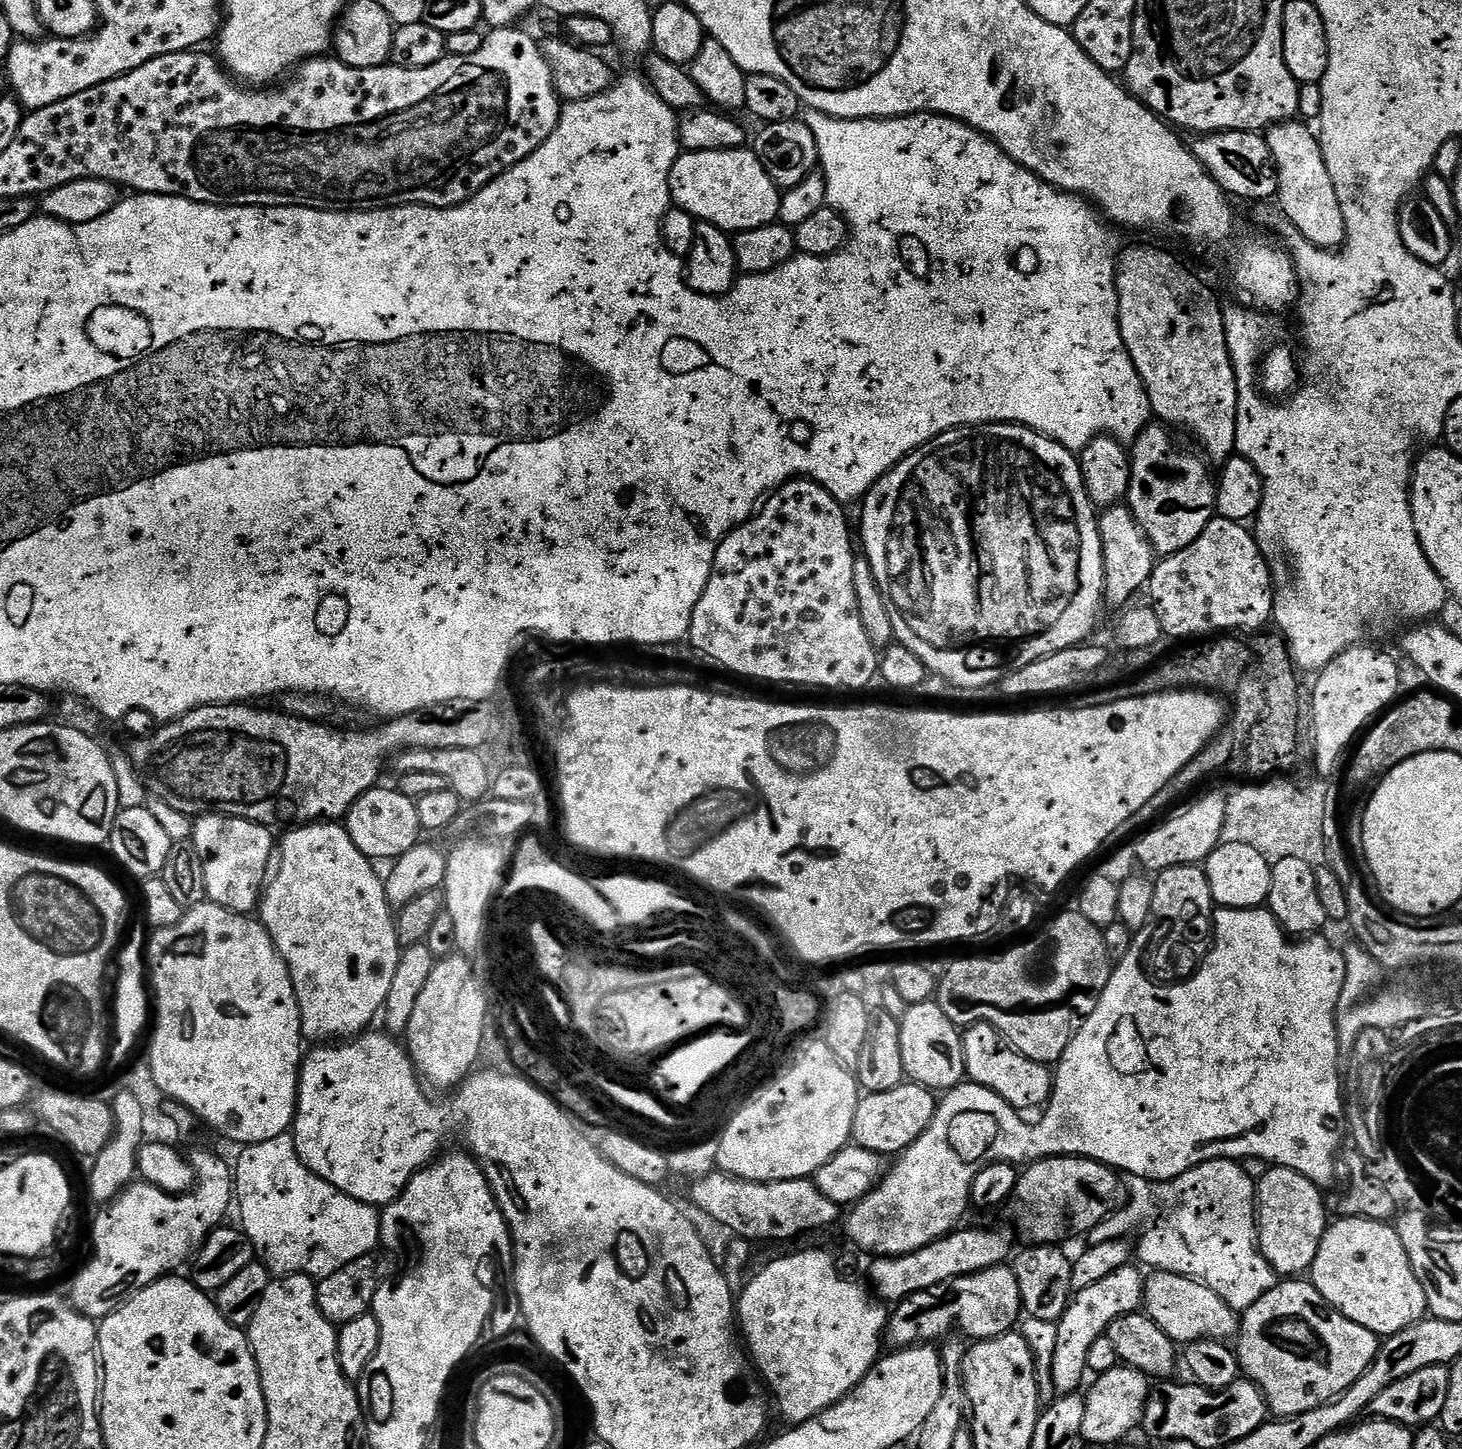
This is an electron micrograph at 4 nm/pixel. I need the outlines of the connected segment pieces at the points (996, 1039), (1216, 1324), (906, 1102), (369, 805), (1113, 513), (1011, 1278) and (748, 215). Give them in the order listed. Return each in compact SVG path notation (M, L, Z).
M973 1024L965 1027L962 1035L964 1037L964 1071L971 1083L989 1088L1014 1110L1036 1107L1039 1109L1051 1100L1054 1072L1049 1065L1039 1064L1023 1056L1021 1052L1009 1046L996 1028L989 1024Z
M1156 1270L1153 1276L1149 1275L1144 1282L1143 1311L1157 1326L1177 1345L1193 1344L1196 1340L1219 1340L1228 1342L1235 1337L1238 1331L1238 1314L1210 1286L1206 1286L1200 1280L1194 1280L1191 1276L1180 1276L1176 1272L1167 1270Z
M903 1082L881 1092L868 1092L856 1105L852 1123L852 1140L855 1147L881 1154L903 1152L930 1126L938 1103L937 1097L932 1096L935 1096L933 1089L911 1082Z
M377 786L362 794L346 817L346 827L354 846L358 846L364 856L376 862L395 861L397 856L413 848L422 836L415 799L403 796L395 787L384 787Z
M1123 503L1105 508L1099 513L1100 537L1102 538L1102 554L1104 555L1104 604L1107 607L1123 609L1128 599L1136 591L1143 589L1152 577L1158 558L1144 537L1132 512Z
M997 1266L935 1284L899 1301L888 1317L886 1340L896 1350L910 1348L921 1342L936 1342L955 1332L973 1341L989 1340L1013 1331L1021 1316L1022 1305L1016 1276L1011 1267Z
M747 147L684 152L672 167L670 190L675 207L729 234L774 224L780 218L781 189L776 187L770 174L766 174L755 151Z

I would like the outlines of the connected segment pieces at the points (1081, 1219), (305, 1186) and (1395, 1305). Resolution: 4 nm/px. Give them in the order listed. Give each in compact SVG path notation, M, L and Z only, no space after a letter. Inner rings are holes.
M1049 1156L1027 1165L1019 1173L1011 1201L1021 1238L1029 1245L1059 1245L1064 1242L1060 1240L1075 1232L1091 1232L1117 1207L1116 1191L1120 1184L1116 1176L1117 1173L1107 1164L1088 1160L1085 1156Z
M285 1134L278 1138L266 1138L266 1142L258 1142L257 1144L247 1145L243 1149L244 1152L237 1158L236 1164L234 1160L234 1204L238 1209L240 1207L240 1224L243 1235L246 1237L247 1243L250 1245L251 1251L258 1255L259 1263L268 1267L269 1273L281 1276L311 1276L319 1278L328 1276L332 1272L338 1271L342 1266L346 1266L355 1260L361 1260L364 1256L372 1256L375 1248L380 1244L380 1212L371 1204L364 1204L361 1200L355 1200L353 1196L347 1196L344 1192L340 1192L330 1182L326 1182L318 1174L314 1174L307 1168L302 1161L296 1149L296 1141L291 1135Z
M1345 1216L1329 1223L1310 1269L1310 1282L1330 1307L1337 1308L1350 1322L1358 1322L1374 1335L1387 1338L1425 1319L1429 1310L1402 1238L1391 1223L1382 1221Z

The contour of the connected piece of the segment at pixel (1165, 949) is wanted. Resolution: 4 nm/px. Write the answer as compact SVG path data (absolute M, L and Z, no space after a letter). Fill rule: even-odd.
M1200 864L1174 866L1155 877L1152 911L1155 919L1160 919L1160 925L1148 948L1148 960L1146 956L1146 972L1155 983L1179 984L1196 973L1210 947L1210 933L1214 928L1210 913L1213 908L1210 882Z

